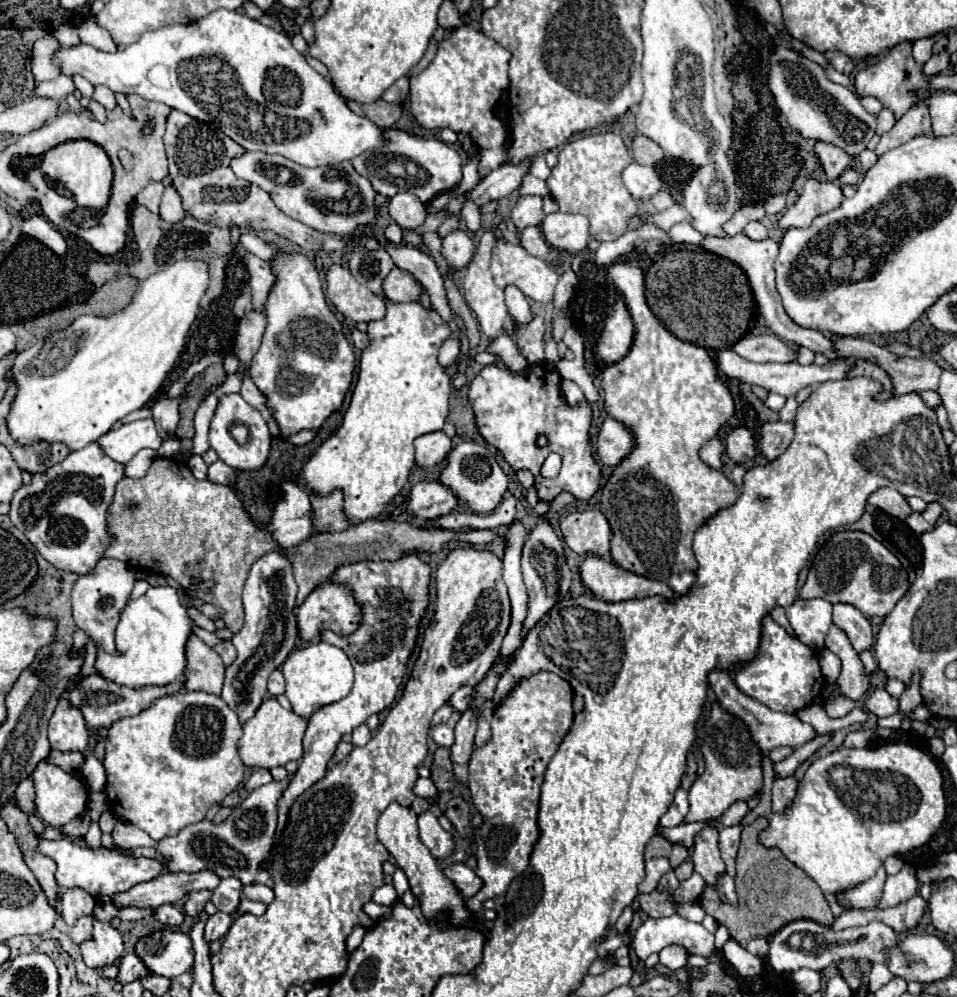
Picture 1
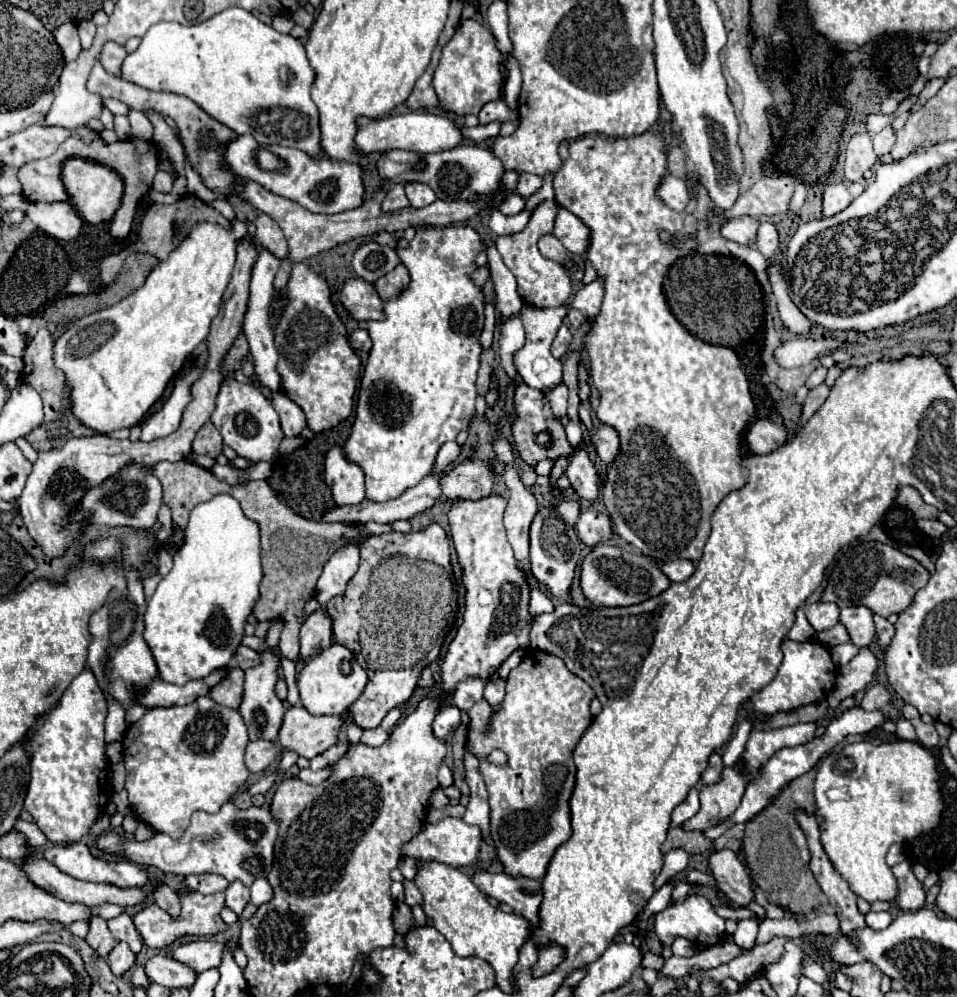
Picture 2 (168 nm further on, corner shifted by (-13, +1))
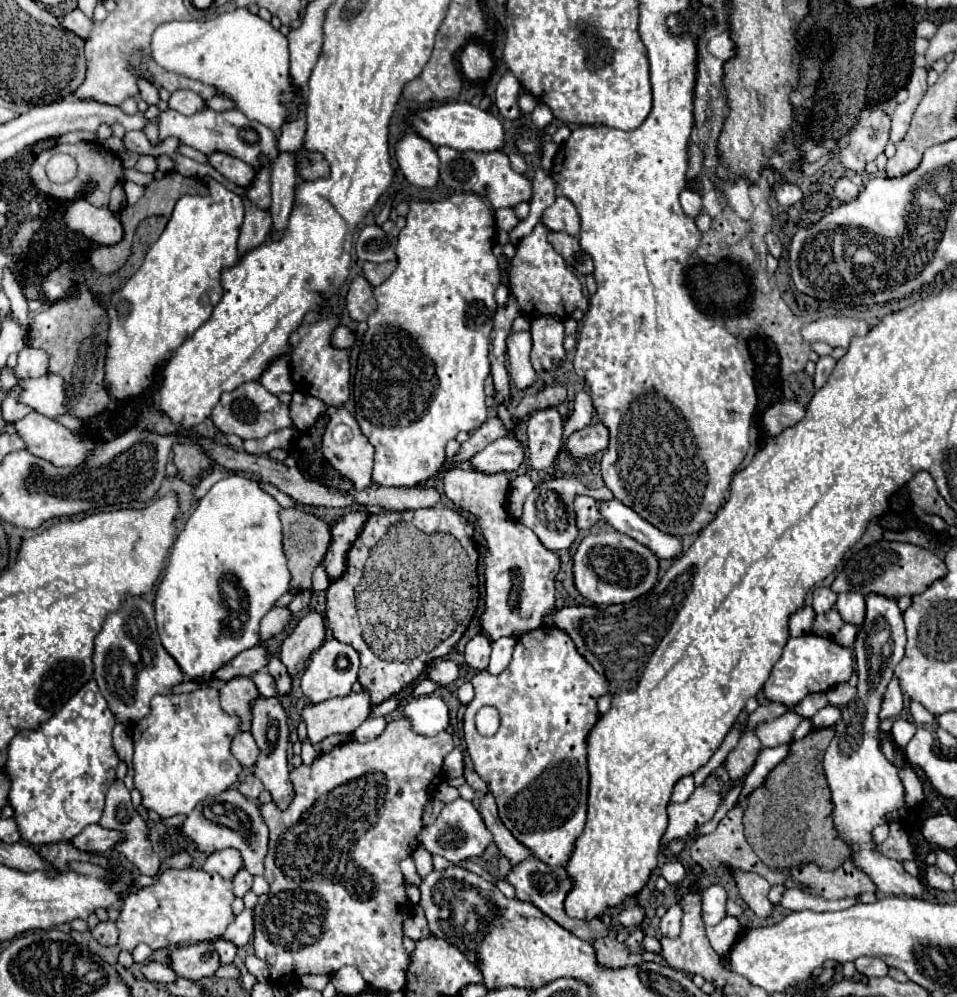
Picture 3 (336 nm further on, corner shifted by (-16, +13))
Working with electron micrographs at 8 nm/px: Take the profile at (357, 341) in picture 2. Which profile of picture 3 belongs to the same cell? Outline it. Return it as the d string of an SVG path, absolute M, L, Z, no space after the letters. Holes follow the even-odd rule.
M340 325L340 327L336 327L336 329L332 331L332 339L330 339L330 343L332 343L332 347L346 349L346 347L350 347L350 345L354 343L354 333L352 333L348 327Z

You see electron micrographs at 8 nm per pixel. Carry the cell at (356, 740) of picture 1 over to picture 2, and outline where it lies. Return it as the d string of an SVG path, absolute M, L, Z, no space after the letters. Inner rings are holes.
M381 727L365 729L365 731L363 731L363 737L361 737L361 743L369 745L369 747L379 747L379 745L383 745L383 743L387 741L387 737L389 737L389 733L383 731Z

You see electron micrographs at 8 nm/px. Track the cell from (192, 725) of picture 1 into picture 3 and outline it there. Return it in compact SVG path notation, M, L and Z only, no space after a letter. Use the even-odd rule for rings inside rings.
M214 685L184 695L156 695L152 699L152 713L135 723L132 729L134 786L142 793L142 805L148 811L156 811L160 817L190 815L198 801L228 789L242 771L242 765L230 753L230 743L236 733L238 717L222 711Z

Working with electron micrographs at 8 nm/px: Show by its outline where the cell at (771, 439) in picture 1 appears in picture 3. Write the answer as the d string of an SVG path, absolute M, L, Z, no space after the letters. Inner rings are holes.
M828 355L828 357L820 357L820 361L816 363L816 375L814 375L814 385L816 385L816 389L820 389L820 387L828 381L834 365L836 365L836 361L834 361L830 355Z

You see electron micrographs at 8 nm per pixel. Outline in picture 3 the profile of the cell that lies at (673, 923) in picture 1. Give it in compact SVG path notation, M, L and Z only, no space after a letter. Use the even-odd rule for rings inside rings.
M712 885L702 891L702 917L706 925L716 925L726 917L726 891L722 885Z

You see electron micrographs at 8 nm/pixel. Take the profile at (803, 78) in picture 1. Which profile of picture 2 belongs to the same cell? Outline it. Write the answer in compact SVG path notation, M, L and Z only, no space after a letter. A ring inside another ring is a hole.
M869 113L867 119L865 119L865 131L867 131L869 135L875 135L875 133L883 131L887 125L891 125L895 117L897 117L895 113L893 113L893 115L877 115L877 113Z

